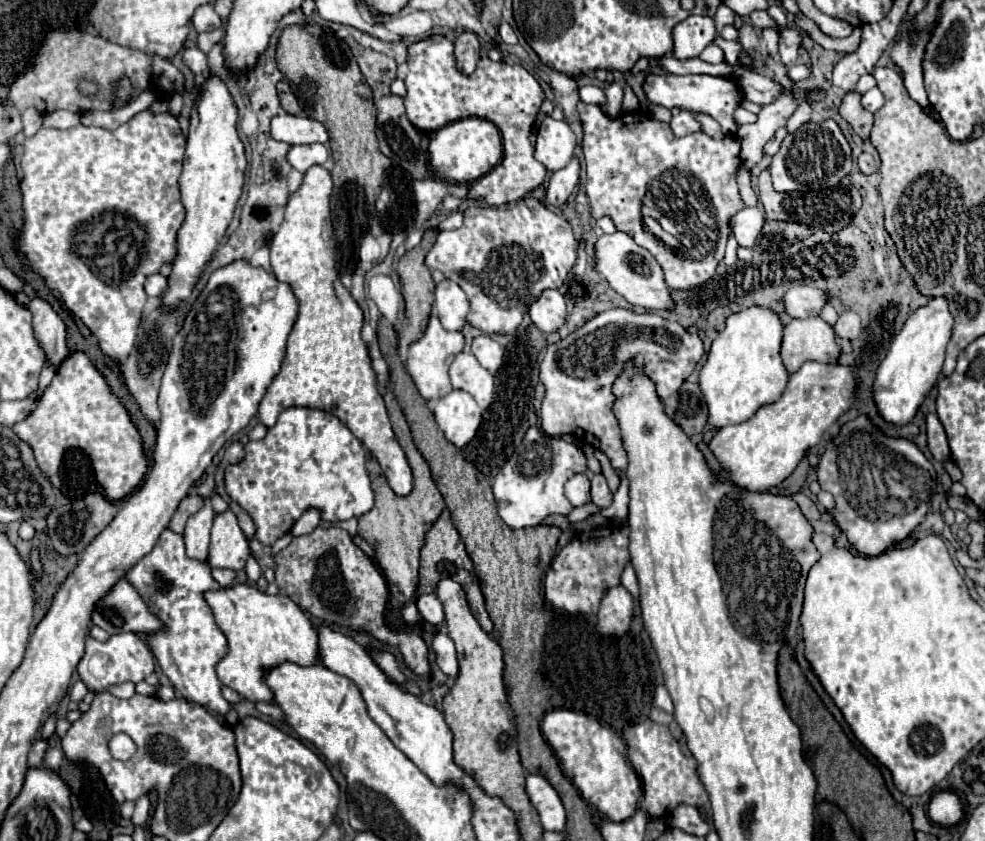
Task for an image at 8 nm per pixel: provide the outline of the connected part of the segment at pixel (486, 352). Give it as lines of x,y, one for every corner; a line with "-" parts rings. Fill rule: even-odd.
480,334
474,338
472,342
472,354
478,358
478,362
490,370
492,374
500,368
502,364
502,356
504,356
504,348
488,334

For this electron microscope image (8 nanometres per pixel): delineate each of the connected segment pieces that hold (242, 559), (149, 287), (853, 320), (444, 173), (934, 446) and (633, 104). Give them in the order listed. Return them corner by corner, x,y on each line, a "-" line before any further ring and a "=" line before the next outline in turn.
226,510
214,518
212,526
212,542
208,564
212,568
232,568
244,570
246,560
250,556
248,538
242,528
236,524
234,512
=
154,274
154,276
146,278
144,290
150,298
160,298
166,292
166,288
168,288
168,280
162,274
=
842,312
836,326
836,336
840,338
846,338
846,340
854,340
860,336
860,320
858,320
858,314
856,312
=
464,118
452,122
432,134
430,146
430,164
442,180
468,184
488,174
502,160
502,138
494,124
482,118
=
932,412
932,414
928,414
926,422
928,422
928,448
930,448
932,456
934,456
936,460
940,460
940,462
948,460
948,456
950,456
950,446
948,446
946,432
944,432
944,428
942,428
938,416
=
625,85
624,98
621,105
621,110
624,113
633,113
639,110
639,101
633,90

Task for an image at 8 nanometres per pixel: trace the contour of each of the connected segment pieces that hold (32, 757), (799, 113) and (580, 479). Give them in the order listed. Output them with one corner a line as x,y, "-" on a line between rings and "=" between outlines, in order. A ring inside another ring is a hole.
36,740
32,744
32,750
28,754
28,766
42,766
42,758
46,754
46,748
48,748
48,742
46,740
=
800,102
800,108
798,108
798,110
794,112
794,116
786,122
786,130
790,134
793,134
800,124
808,122
808,120
810,120
810,110
812,110
812,108
810,108
806,102
=
586,474
572,476
566,482
566,498
570,500
572,506
582,506
590,502
590,480
586,478

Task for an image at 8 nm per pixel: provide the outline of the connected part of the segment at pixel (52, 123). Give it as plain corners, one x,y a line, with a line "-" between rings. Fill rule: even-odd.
54,110
54,112
44,116
44,126
46,128
66,130
66,128
72,128
76,124
80,124
80,116
76,112
70,112
70,110

